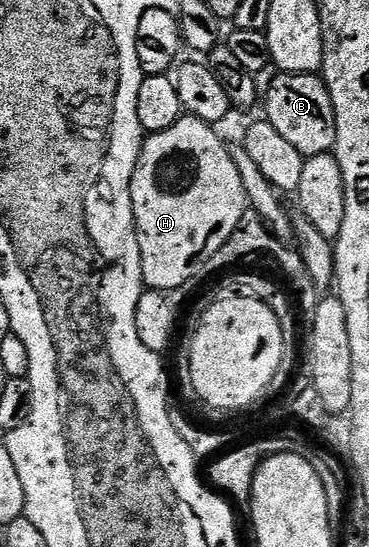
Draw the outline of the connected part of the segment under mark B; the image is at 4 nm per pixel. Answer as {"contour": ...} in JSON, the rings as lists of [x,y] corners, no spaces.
{"contour":[[[285,74],[275,75],[277,78],[268,86],[268,99],[264,102],[266,121],[274,124],[274,129],[283,136],[305,158],[313,158],[319,154],[327,154],[336,148],[336,117],[334,104],[330,100],[330,92],[320,74]]]}

